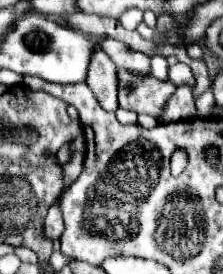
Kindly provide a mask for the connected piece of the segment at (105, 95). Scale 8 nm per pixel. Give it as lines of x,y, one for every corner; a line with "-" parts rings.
96,44
96,52
92,56
92,64
88,68
88,88
94,92
100,106
104,106
108,112
118,110
118,66
102,52
102,48

